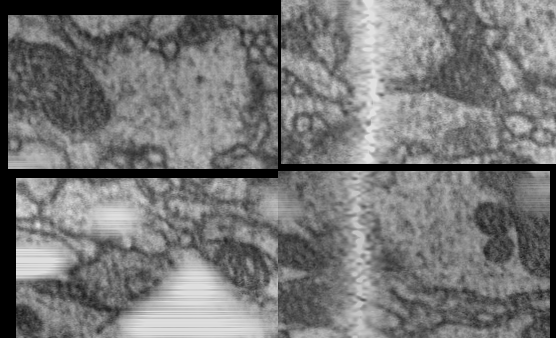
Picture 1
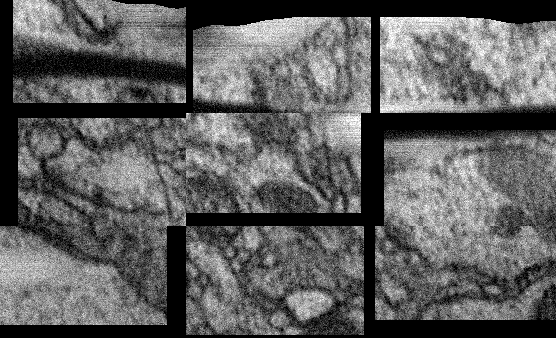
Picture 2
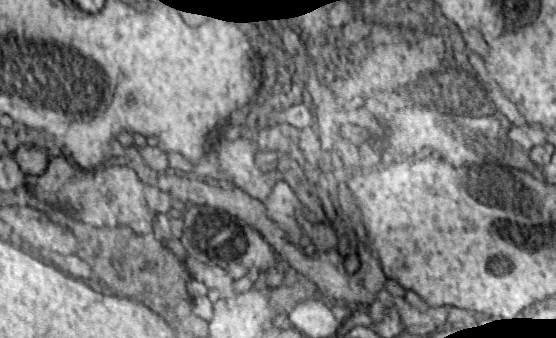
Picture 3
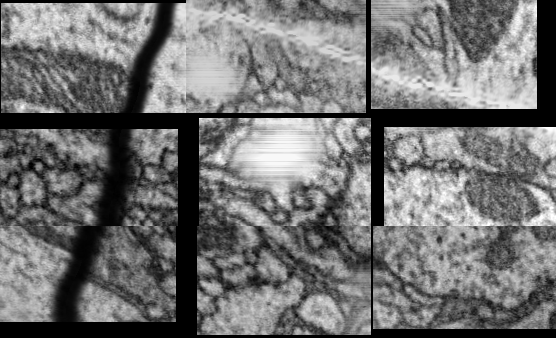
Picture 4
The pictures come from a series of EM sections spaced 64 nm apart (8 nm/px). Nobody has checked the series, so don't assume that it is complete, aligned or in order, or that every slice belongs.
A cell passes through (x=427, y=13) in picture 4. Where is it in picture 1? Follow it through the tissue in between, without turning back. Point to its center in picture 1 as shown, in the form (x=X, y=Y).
(x=493, y=37)

